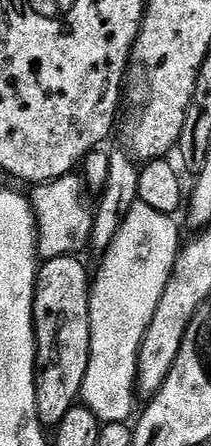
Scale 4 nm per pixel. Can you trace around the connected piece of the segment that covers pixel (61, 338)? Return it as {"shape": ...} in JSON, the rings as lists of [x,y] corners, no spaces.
{"shape":[[[59,256],[53,260],[44,260],[39,265],[36,278],[36,302],[34,308],[36,321],[36,409],[40,423],[55,426],[66,418],[71,408],[77,407],[81,399],[80,391],[88,369],[88,354],[92,350],[92,323],[88,317],[90,311],[90,272],[76,256]]]}

